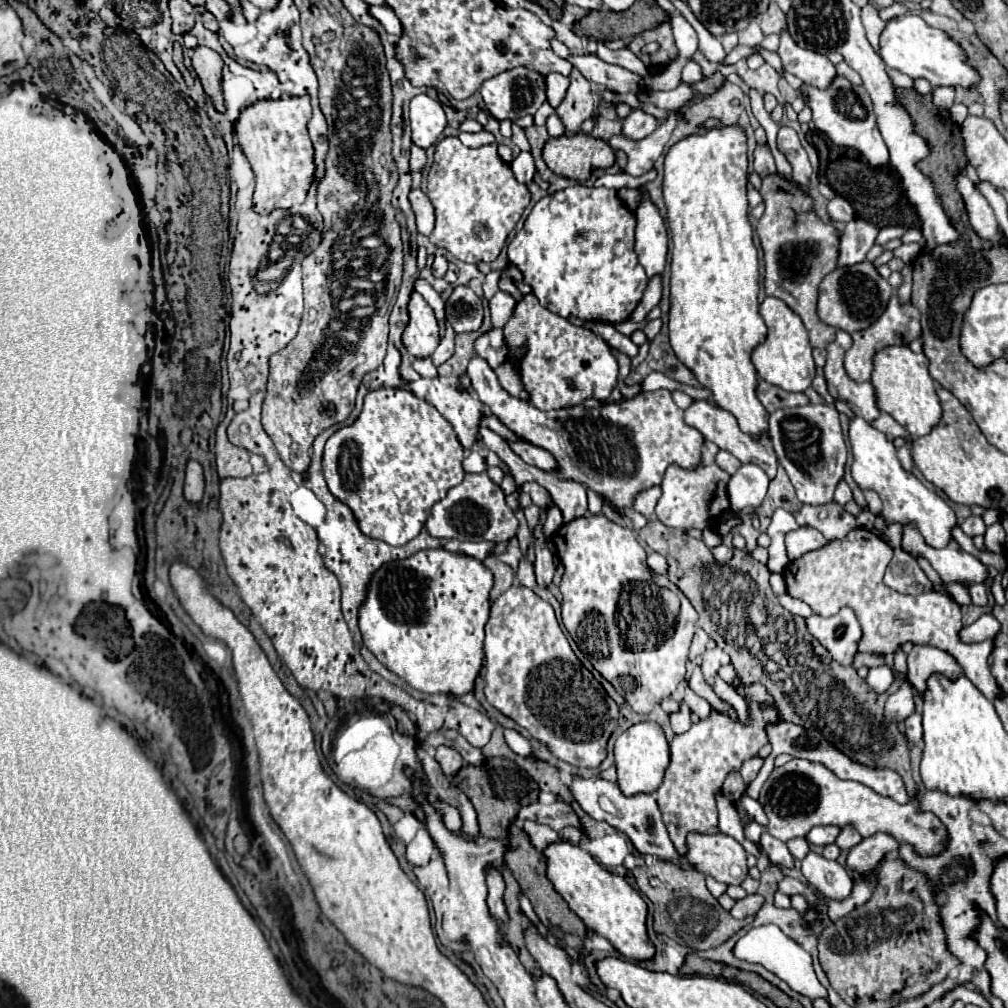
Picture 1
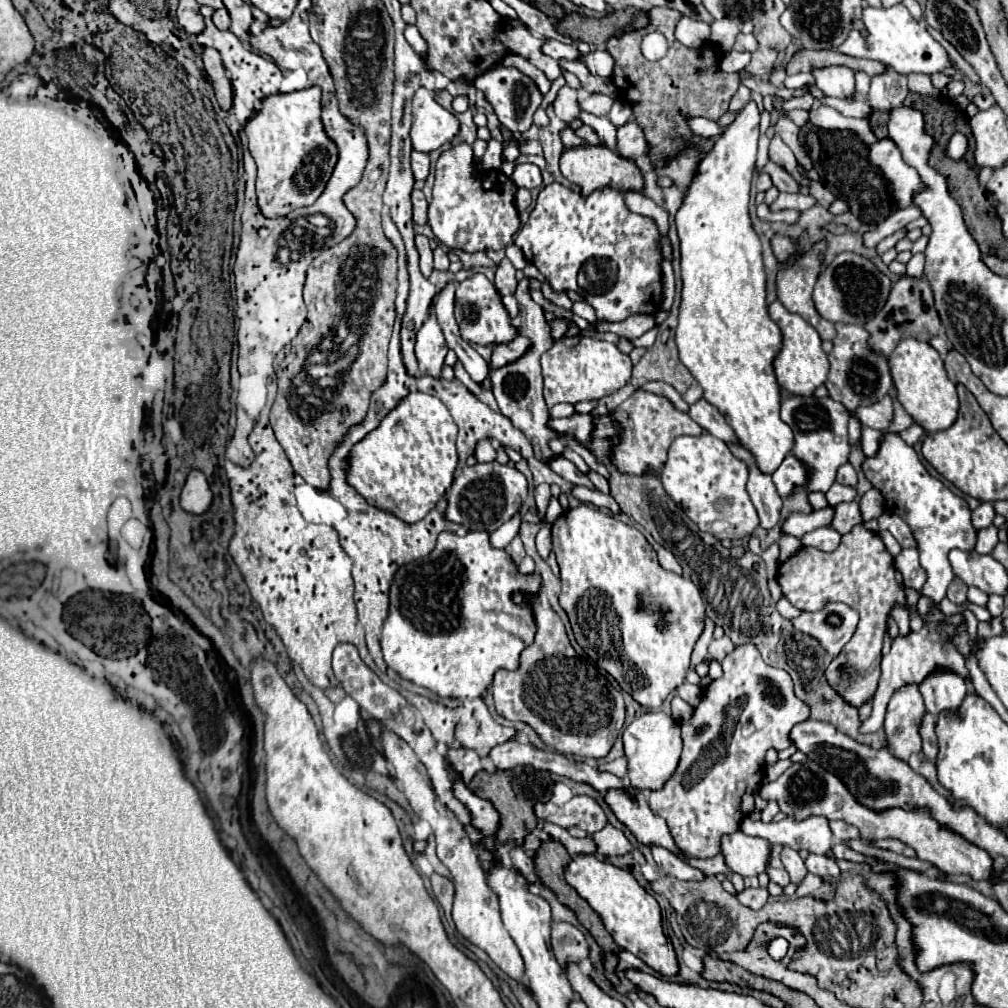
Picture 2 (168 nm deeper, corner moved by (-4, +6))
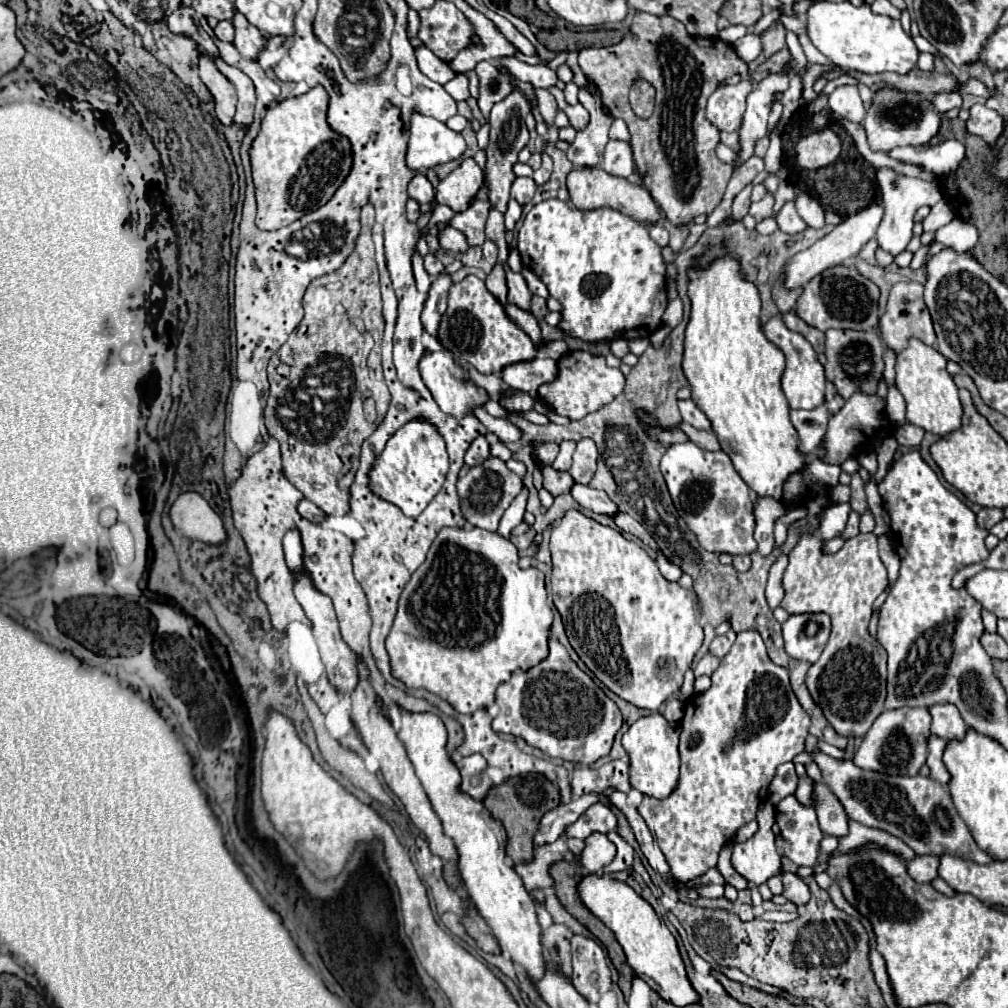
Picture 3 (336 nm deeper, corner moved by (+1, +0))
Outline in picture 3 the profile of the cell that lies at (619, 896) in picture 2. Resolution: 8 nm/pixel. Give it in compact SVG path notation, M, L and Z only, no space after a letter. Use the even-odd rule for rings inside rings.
M588 875L582 879L578 885L578 893L582 903L602 921L606 927L616 935L618 943L622 945L628 965L634 969L634 973L644 979L664 1001L676 1005L676 1007L686 1007L692 1003L698 1003L700 997L694 991L694 987L688 981L684 961L678 951L678 943L674 935L668 931L666 925L658 919L654 913L652 905L644 901L632 887L628 887L622 881L616 881L612 877L596 877Z

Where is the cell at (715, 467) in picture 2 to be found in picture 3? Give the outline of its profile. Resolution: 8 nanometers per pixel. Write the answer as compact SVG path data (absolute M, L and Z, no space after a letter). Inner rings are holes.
M692 441L676 443L664 453L660 469L678 515L696 535L702 549L728 555L750 555L756 551L754 499L724 451L710 453L696 447Z

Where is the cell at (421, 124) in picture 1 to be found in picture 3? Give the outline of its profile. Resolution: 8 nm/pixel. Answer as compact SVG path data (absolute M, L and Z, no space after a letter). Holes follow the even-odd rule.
M412 115L410 143L406 153L406 163L410 169L430 169L442 163L450 163L462 157L466 151L466 141L460 133L448 129L444 123L426 117Z

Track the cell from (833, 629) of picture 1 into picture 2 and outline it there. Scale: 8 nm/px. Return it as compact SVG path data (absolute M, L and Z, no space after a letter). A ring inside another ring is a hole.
M827 603L821 611L803 611L793 619L795 629L815 637L833 657L843 651L859 623L859 613L847 603Z

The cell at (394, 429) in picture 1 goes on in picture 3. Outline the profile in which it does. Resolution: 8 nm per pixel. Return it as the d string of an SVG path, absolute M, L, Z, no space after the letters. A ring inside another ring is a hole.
M410 421L400 427L388 441L386 449L376 457L374 467L370 471L372 491L394 503L408 517L418 517L426 505L436 497L442 489L442 483L448 473L448 453L438 431L424 421Z

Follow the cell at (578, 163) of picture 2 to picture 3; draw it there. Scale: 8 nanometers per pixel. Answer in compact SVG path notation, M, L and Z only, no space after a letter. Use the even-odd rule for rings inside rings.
M594 167L594 169L574 169L568 175L568 191L570 191L570 201L576 209L580 211L590 211L590 209L600 209L600 207L610 207L616 209L628 217L632 217L638 223L648 223L656 225L662 219L662 211L654 203L652 195L636 183L630 183L622 177L608 175L604 169Z

